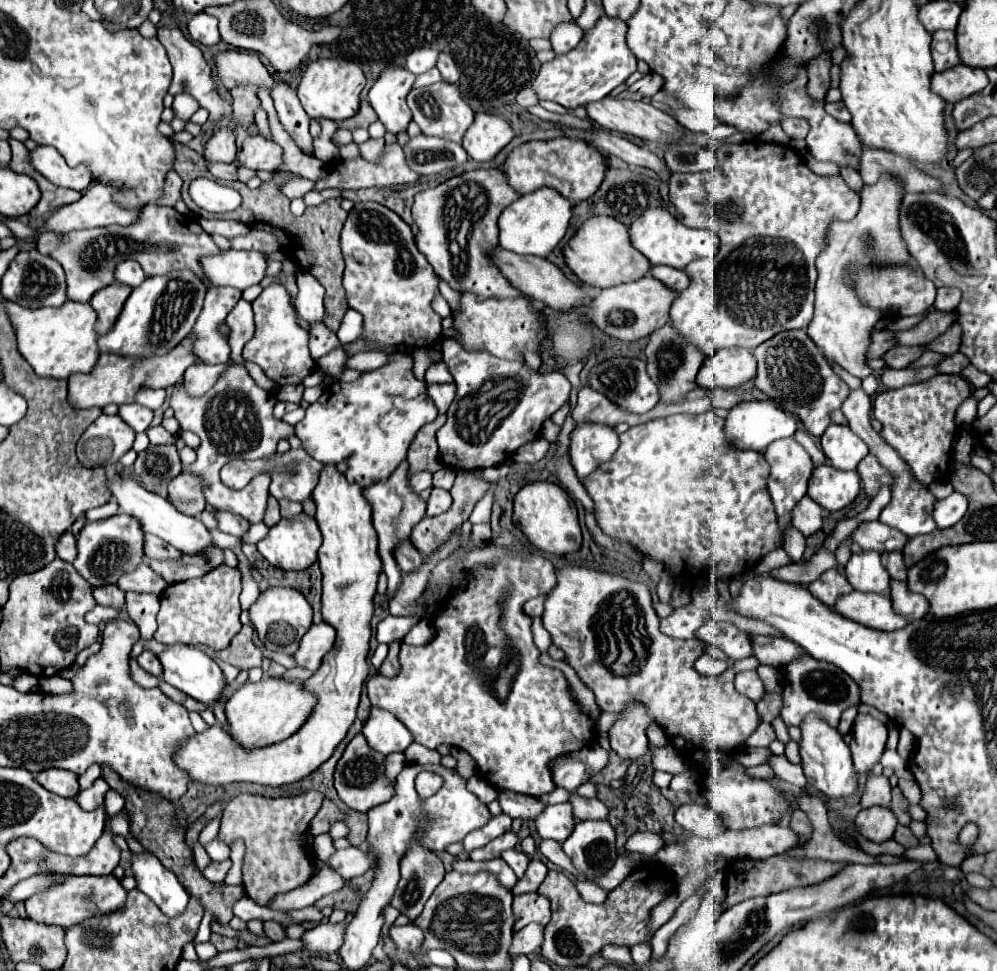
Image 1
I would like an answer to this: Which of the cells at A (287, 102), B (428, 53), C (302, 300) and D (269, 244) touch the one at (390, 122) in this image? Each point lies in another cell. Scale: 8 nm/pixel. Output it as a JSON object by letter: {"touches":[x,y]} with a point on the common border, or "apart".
{"A":"apart","B":{"touches":[409,71]},"C":"apart","D":"apart"}

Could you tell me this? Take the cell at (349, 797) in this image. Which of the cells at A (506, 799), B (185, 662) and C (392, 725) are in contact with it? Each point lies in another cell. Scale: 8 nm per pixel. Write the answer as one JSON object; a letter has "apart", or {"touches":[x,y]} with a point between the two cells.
{"A":"apart","B":"apart","C":{"touches":[371,746]}}

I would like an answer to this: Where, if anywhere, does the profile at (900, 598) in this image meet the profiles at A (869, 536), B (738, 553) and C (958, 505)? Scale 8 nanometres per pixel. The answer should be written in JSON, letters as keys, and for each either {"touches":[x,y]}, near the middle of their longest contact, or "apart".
{"A":"apart","B":"apart","C":"apart"}

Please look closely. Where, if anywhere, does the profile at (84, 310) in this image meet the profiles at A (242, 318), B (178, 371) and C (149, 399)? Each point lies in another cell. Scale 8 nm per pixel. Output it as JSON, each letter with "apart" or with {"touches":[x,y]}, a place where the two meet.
{"A":"apart","B":{"touches":[85,371]},"C":"apart"}

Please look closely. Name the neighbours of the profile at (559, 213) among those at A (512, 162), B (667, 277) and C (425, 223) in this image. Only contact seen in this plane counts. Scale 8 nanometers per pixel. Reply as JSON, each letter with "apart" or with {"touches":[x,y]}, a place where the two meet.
{"A":{"touches":[553,188]},"B":"apart","C":{"touches":[499,215]}}

